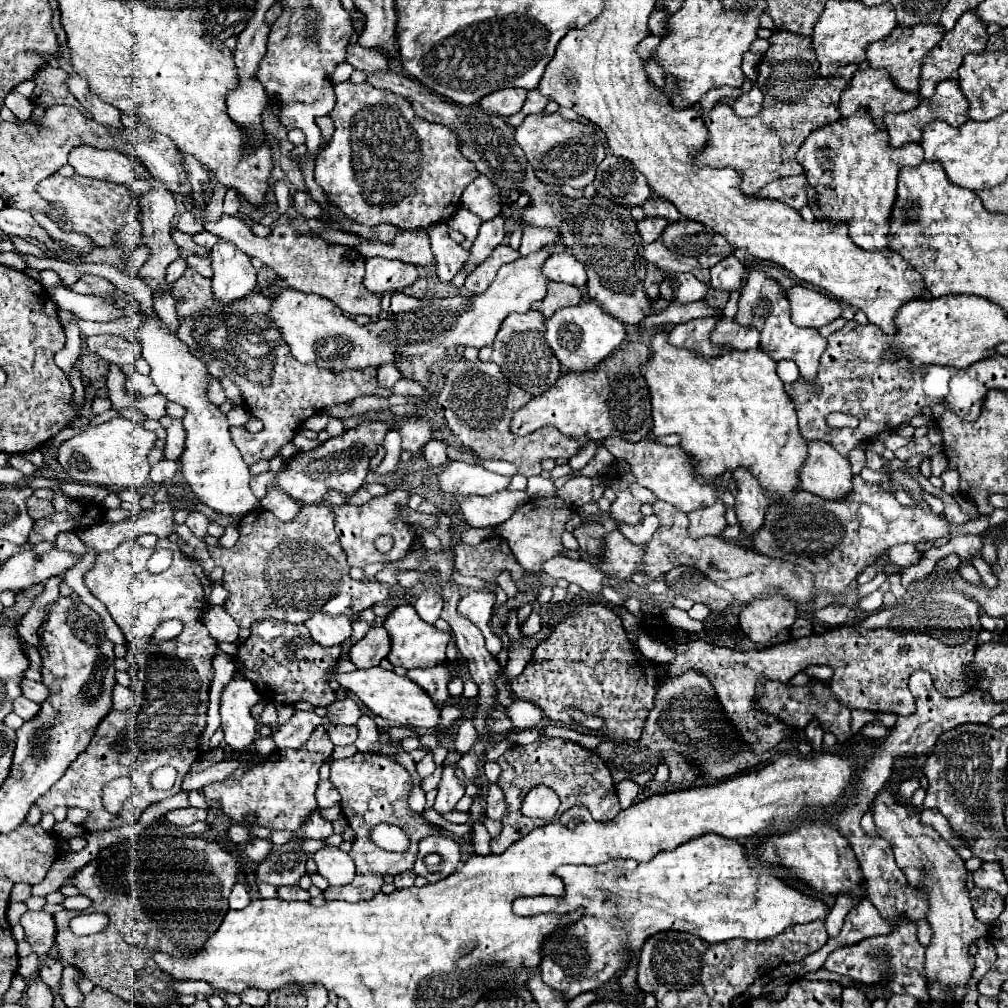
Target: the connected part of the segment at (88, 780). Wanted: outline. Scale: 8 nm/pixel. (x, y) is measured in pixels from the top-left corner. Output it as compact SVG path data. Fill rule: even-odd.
M168 537L158 539L156 547L166 547L174 553L174 561L164 573L154 575L148 571L146 561L152 555L152 549L144 549L136 545L136 541L126 541L114 551L104 553L106 557L98 555L92 569L84 575L84 585L104 603L127 641L126 661L130 663L128 673L132 677L130 689L134 693L134 707L124 711L124 715L120 711L110 711L98 725L86 751L82 751L72 763L70 773L52 785L36 805L44 813L58 805L86 809L90 813L84 821L88 831L112 829L138 821L146 807L180 791L184 775L200 757L200 735L206 727L208 689L212 683L212 655L218 649L218 643L202 625L202 613L208 607L212 583L204 577L200 563L182 555L180 547L170 543ZM168 619L180 619L184 623L182 633L174 639L152 645L150 639L156 627ZM176 741L184 741L184 751L176 749ZM134 763L140 763L140 767L134 769ZM146 763L150 763L150 769L172 765L178 771L174 787L168 791L152 789ZM134 773L138 773L138 783L134 783L132 795L120 809L118 817L110 815L102 805L102 787L112 777L132 777Z

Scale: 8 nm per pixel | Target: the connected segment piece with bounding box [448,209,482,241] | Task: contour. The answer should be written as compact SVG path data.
M460 209L454 217L448 219L448 227L460 231L466 239L474 241L478 235L478 227L482 221L478 221L478 217L474 213L470 213L468 209Z

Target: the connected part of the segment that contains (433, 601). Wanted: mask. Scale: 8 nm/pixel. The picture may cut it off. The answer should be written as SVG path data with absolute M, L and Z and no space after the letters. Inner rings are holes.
M424 591L416 603L414 603L416 613L426 621L426 623L436 623L440 619L440 611L442 611L442 597L438 597L438 593L430 593Z

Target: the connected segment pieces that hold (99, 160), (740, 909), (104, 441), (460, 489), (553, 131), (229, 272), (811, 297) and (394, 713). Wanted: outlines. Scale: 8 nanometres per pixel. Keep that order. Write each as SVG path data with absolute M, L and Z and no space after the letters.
M80 145L70 151L68 161L78 175L112 183L130 183L132 179L142 177L142 173L146 173L146 167L142 163L134 163L128 155L114 149L96 149Z
M708 833L706 837L688 841L680 845L680 849L658 853L652 861L640 863L634 871L626 869L612 869L600 873L596 867L576 867L576 865L562 865L554 871L556 877L564 881L564 895L562 897L530 897L530 899L516 899L512 903L512 911L516 915L528 917L538 913L558 913L566 915L576 911L578 907L584 909L584 915L570 923L566 929L558 929L546 937L542 945L542 961L540 971L546 985L566 993L566 997L574 999L584 991L594 991L616 973L624 971L628 965L638 961L640 949L656 933L662 931L684 931L698 935L708 943L722 943L728 939L768 939L782 933L786 927L796 923L810 923L816 919L826 917L826 905L822 901L814 901L796 889L788 887L774 875L770 865L756 865L746 857L744 847L736 841L718 837Z
M114 417L100 425L88 425L82 433L64 441L58 447L58 463L78 483L112 487L112 489L146 487L150 473L148 453L154 447L154 443L156 435L152 431L146 431L142 425L126 417Z
M462 461L448 463L446 469L438 475L442 491L456 495L492 495L508 489L510 477L490 473L480 465L470 465Z
M560 113L528 115L516 129L516 143L526 153L536 177L546 185L570 185L574 189L584 189L594 181L596 169L606 157L604 137L596 125L568 121Z
M218 239L210 251L210 259L214 269L212 289L220 303L238 301L256 287L256 269L252 267L250 257L234 243Z
M802 285L786 291L786 299L790 301L792 321L798 327L824 327L840 317L842 305L836 299L830 299L818 291L806 289Z
M370 667L370 669L356 669L352 673L338 673L336 681L344 689L352 691L374 715L378 715L382 719L388 719L394 725L428 729L428 727L436 727L440 723L438 707L408 677L398 677L396 673L386 671L382 667Z

